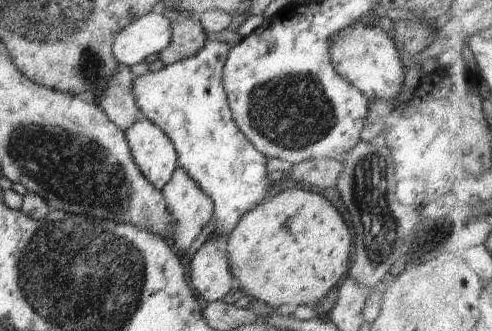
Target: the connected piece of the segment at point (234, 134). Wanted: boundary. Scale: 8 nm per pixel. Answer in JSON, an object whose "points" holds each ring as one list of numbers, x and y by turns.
{"points":[[208,39,204,46,196,53,194,56,176,61,175,63,164,65,161,70,157,72,148,71,147,74,141,75,139,77,134,77,131,84,131,91,136,101,136,106,138,106,139,111,144,114,145,118,153,122,156,126,160,127,160,130,164,131,164,134,172,141,176,152,178,153,178,164,182,167,190,178,196,181,196,184,212,199,213,202,213,214,216,218,216,227,214,234,222,234,228,236,232,229,235,228,236,223,239,218,246,214,250,209,253,209,256,205,259,205,264,199,268,198,269,189,273,183,268,182,266,174,266,163,268,159,259,151,256,147,241,133,241,130,236,126,234,122,232,111,230,110,227,96,223,87,223,68,226,62,230,48,228,44,224,44,224,41,213,41]]}

